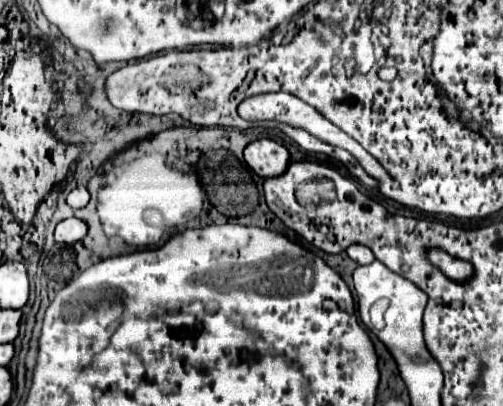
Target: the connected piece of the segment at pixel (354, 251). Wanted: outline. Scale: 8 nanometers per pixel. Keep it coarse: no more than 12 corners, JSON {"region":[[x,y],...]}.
{"region":[[350,245],[348,257],[358,265],[368,265],[376,259],[366,245]]}

